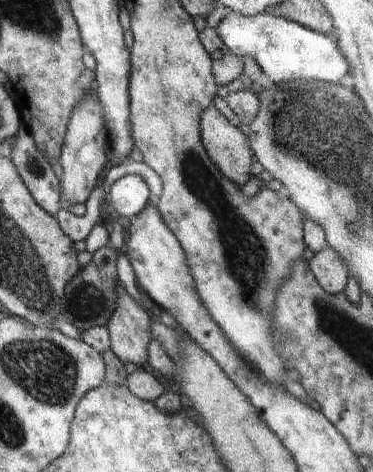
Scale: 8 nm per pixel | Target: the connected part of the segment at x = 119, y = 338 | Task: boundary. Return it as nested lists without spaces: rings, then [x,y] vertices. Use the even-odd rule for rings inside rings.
[[[118,279],[117,282],[119,287],[117,288],[116,311],[106,325],[111,339],[111,350],[123,364],[130,361],[138,367],[147,368],[147,351],[151,340],[151,323],[153,319],[148,316],[147,311],[144,311],[131,299]]]

